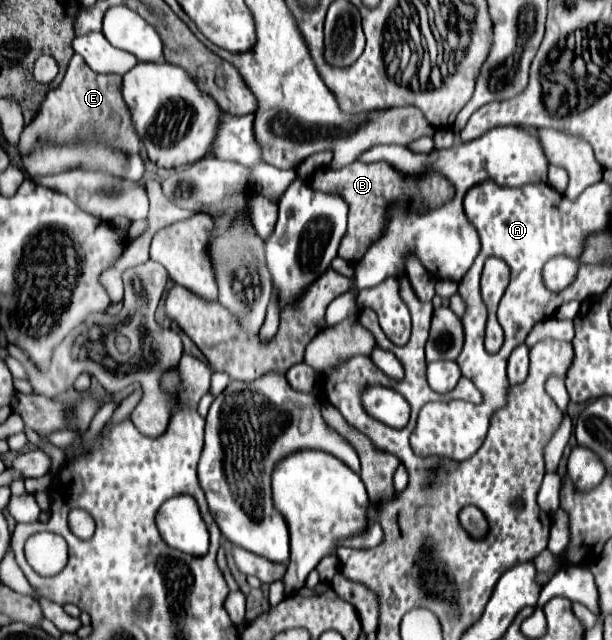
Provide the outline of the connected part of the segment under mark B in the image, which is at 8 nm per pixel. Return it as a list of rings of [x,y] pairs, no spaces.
[[[355,162],[349,164],[341,170],[329,170],[329,168],[319,168],[311,178],[309,186],[321,192],[333,192],[341,194],[347,204],[349,204],[349,228],[347,234],[341,240],[339,246],[339,256],[349,260],[349,262],[359,262],[367,250],[367,246],[381,234],[383,230],[383,212],[387,204],[397,204],[403,200],[409,200],[409,192],[419,192],[419,196],[425,198],[425,204],[429,206],[441,206],[453,196],[453,186],[439,174],[429,172],[421,178],[405,178],[397,170],[393,170],[385,162],[375,162],[375,164],[365,164],[365,162]]]

